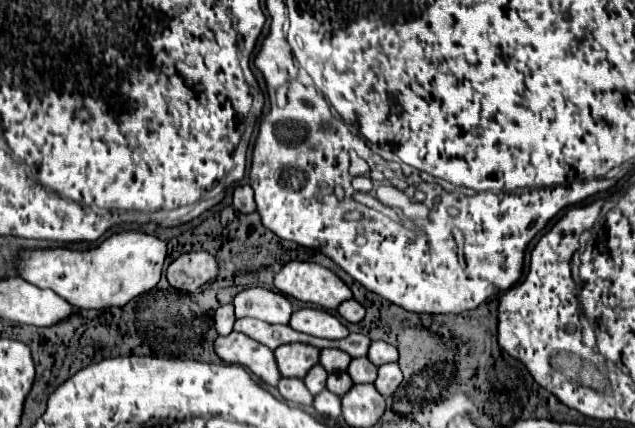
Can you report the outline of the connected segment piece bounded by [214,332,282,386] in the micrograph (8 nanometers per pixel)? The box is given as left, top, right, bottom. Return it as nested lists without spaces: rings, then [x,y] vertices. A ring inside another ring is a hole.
[[[230,332],[228,336],[218,336],[214,342],[216,354],[228,364],[240,364],[250,368],[268,386],[276,386],[282,374],[274,360],[274,352],[264,344],[256,344],[250,336],[242,332]]]

